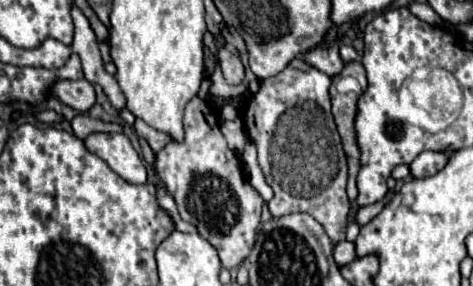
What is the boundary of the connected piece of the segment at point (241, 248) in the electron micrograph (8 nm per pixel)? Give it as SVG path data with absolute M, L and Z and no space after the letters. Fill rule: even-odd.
M201 97L187 103L183 123L185 141L171 141L157 153L157 173L173 195L181 219L195 225L199 235L217 249L225 269L239 267L253 249L263 197L247 181L239 155L227 147L219 129L219 117Z

